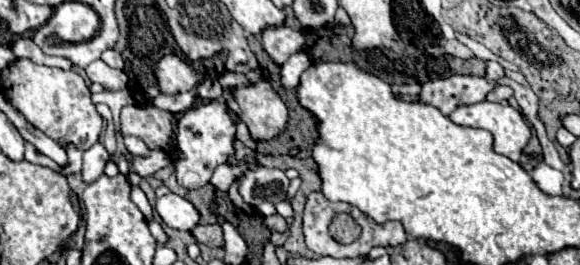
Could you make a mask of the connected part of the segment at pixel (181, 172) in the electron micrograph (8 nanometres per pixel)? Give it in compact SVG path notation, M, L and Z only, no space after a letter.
M233 87L223 89L223 97L209 101L207 105L199 105L181 115L177 125L177 147L183 157L175 159L175 175L177 183L185 189L199 189L209 183L213 169L221 163L227 163L227 157L233 153L235 141L235 123L227 113L225 101L233 99Z

